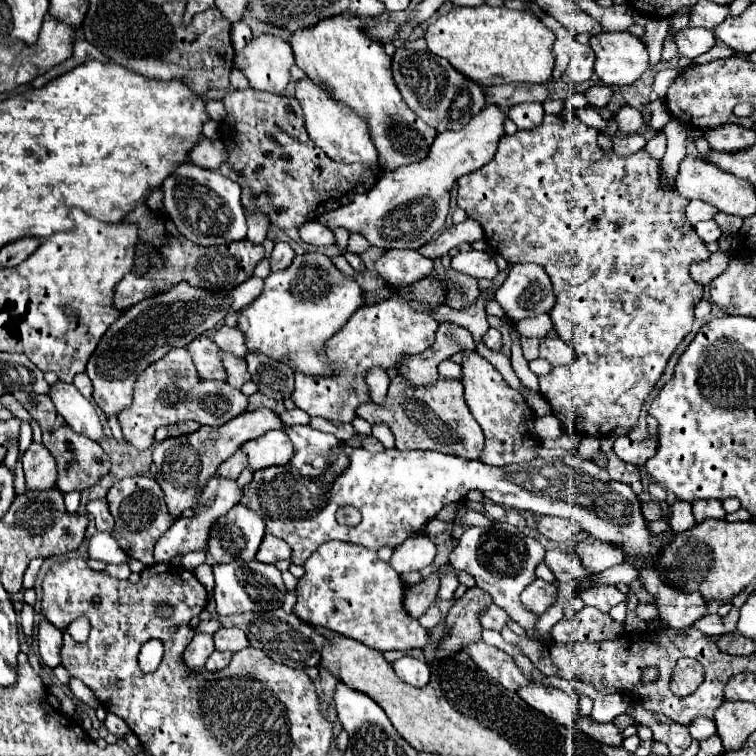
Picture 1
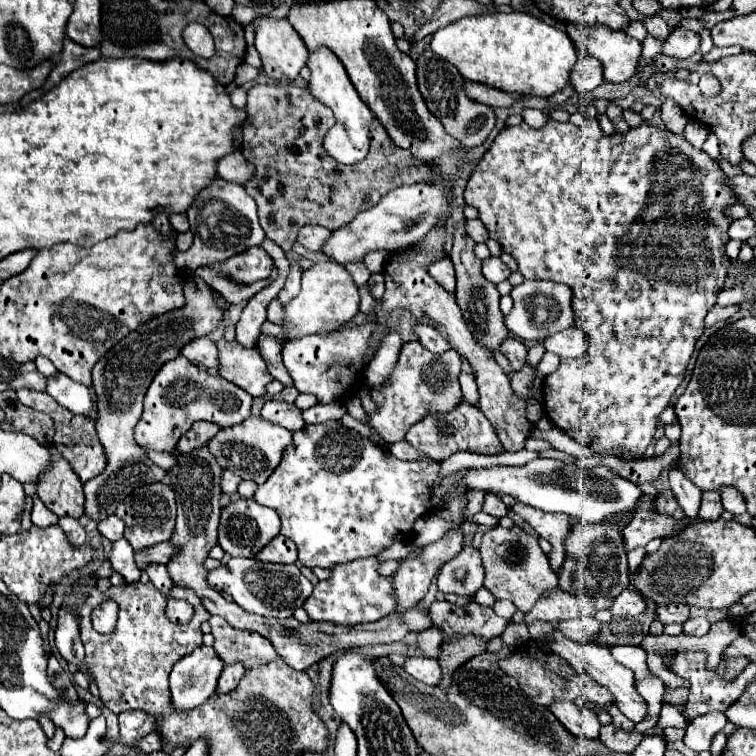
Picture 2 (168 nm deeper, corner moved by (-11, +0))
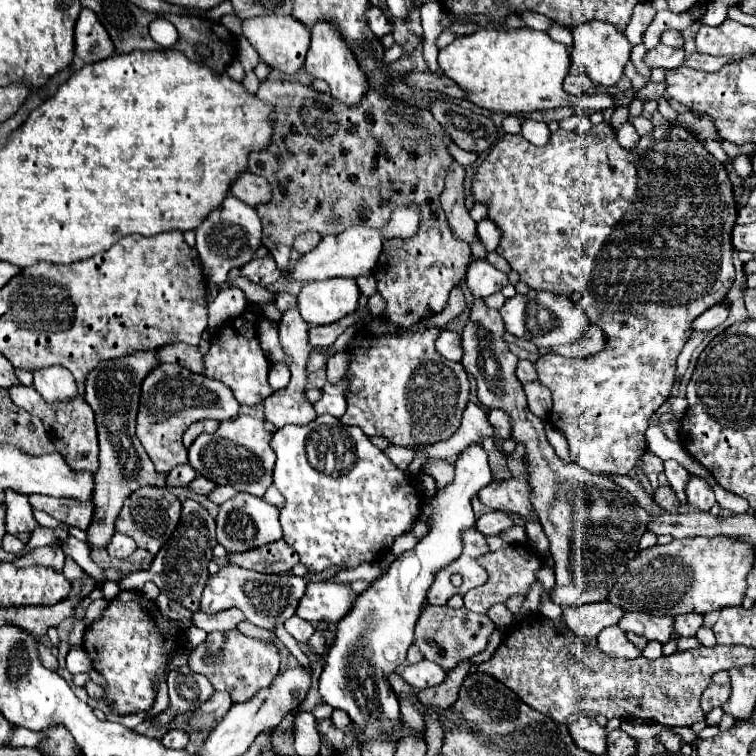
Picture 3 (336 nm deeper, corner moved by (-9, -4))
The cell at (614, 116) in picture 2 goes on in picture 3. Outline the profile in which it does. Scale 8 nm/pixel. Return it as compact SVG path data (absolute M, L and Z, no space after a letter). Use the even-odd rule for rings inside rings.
M625 122L619 130L617 130L617 138L619 138L619 144L625 146L625 148L635 148L637 142L639 142L639 134L635 132L633 124Z

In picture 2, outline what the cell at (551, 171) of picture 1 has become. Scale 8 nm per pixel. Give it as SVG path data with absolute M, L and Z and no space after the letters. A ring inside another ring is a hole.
M587 118L587 124L581 128L571 122L555 122L547 120L547 124L539 130L527 126L525 122L519 126L503 128L497 138L493 140L491 148L485 152L477 168L473 170L467 188L465 188L465 202L479 210L479 218L489 230L489 236L501 244L501 250L511 254L517 264L519 272L525 278L545 278L553 282L563 282L573 290L573 306L575 306L575 324L587 332L589 346L587 352L577 359L562 359L559 367L543 382L543 404L545 414L549 420L569 434L579 444L591 448L595 454L609 454L617 448L631 450L637 456L643 456L645 448L651 444L655 436L655 426L659 414L667 408L673 392L681 384L689 356L695 348L695 342L703 334L705 316L709 308L717 302L717 294L723 290L725 276L729 270L729 256L725 254L725 244L729 240L727 226L729 218L723 216L723 208L735 204L735 196L731 188L725 184L725 174L721 168L711 160L703 150L693 148L685 138L675 136L667 130L659 130L643 122L637 128L631 128L623 134L605 136L599 122Z

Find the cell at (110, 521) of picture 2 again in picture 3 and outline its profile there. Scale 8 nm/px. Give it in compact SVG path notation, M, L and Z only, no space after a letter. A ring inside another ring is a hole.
M119 532L113 534L113 538L111 538L109 546L107 546L109 556L113 556L113 558L123 558L123 560L127 560L135 550L137 550L137 544L133 542L133 538L123 536L123 534L119 534Z

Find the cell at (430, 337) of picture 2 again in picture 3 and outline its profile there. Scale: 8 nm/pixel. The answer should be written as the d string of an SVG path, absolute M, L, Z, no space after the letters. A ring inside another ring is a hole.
M451 330L441 332L441 336L437 338L437 350L443 358L453 360L453 362L461 362L461 358L463 358L461 338L457 332L451 332Z

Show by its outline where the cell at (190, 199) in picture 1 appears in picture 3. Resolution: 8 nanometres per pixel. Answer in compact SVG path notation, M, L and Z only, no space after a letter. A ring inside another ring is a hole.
M227 196L223 206L213 210L203 224L197 228L197 252L205 270L205 276L213 284L221 284L227 280L227 272L231 268L245 266L253 252L261 246L261 222L257 212L247 206L245 202L239 202L235 196Z

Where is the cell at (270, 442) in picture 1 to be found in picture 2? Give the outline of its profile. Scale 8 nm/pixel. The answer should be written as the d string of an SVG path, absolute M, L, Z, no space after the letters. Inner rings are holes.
M249 416L245 422L229 428L221 428L209 442L209 450L215 454L223 470L233 470L245 480L255 480L263 484L271 472L279 466L283 450L293 444L293 434L277 424L261 420L259 416Z

